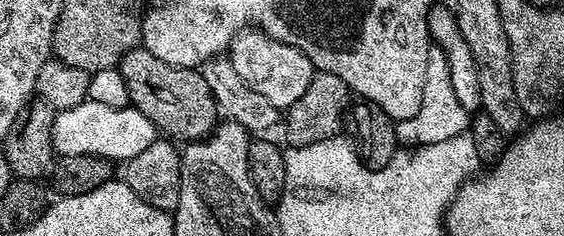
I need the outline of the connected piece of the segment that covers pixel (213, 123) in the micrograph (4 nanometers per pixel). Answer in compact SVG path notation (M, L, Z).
M142 46L126 53L118 69L125 79L131 107L146 114L165 137L176 142L199 142L212 135L218 124L218 105L210 86L206 86L203 71L170 66L170 62L154 58L154 54Z

